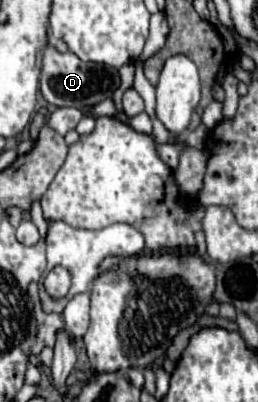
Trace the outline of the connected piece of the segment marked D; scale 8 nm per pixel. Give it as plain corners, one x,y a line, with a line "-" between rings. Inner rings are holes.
46,42
42,54
42,74
40,74
40,94
48,106
72,106
82,108
94,102
102,102
104,98
112,96
120,84
118,70
112,66
102,66
96,62
82,62
76,54
60,52
54,44

